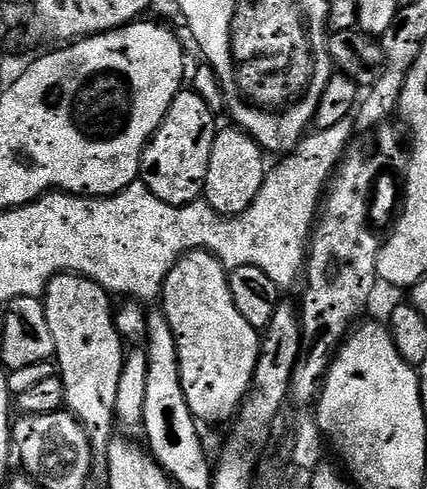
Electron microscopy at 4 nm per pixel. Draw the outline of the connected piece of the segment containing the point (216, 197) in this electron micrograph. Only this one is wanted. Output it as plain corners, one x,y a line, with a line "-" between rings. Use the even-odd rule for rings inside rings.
236,126
222,127
211,146
211,162
207,166
205,179
204,203
210,204
221,216
238,216
255,202
259,190
265,181
267,171
266,153

